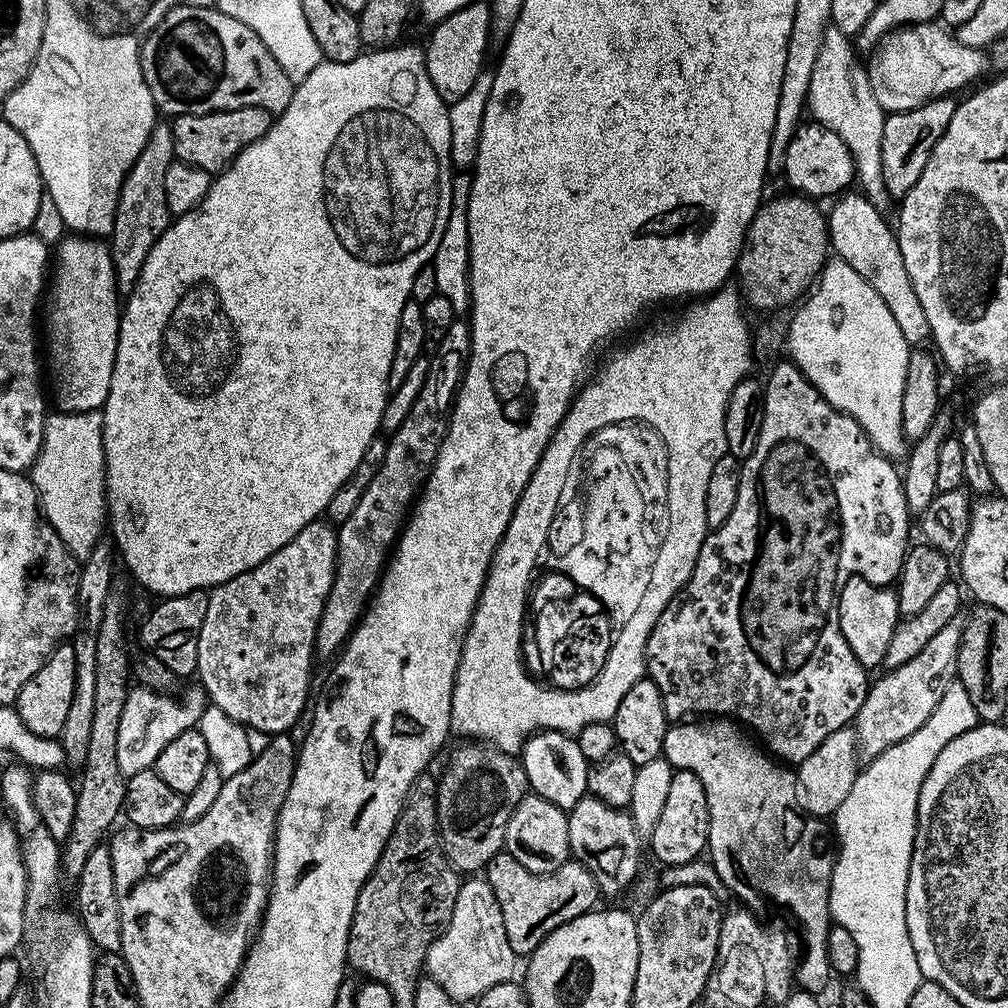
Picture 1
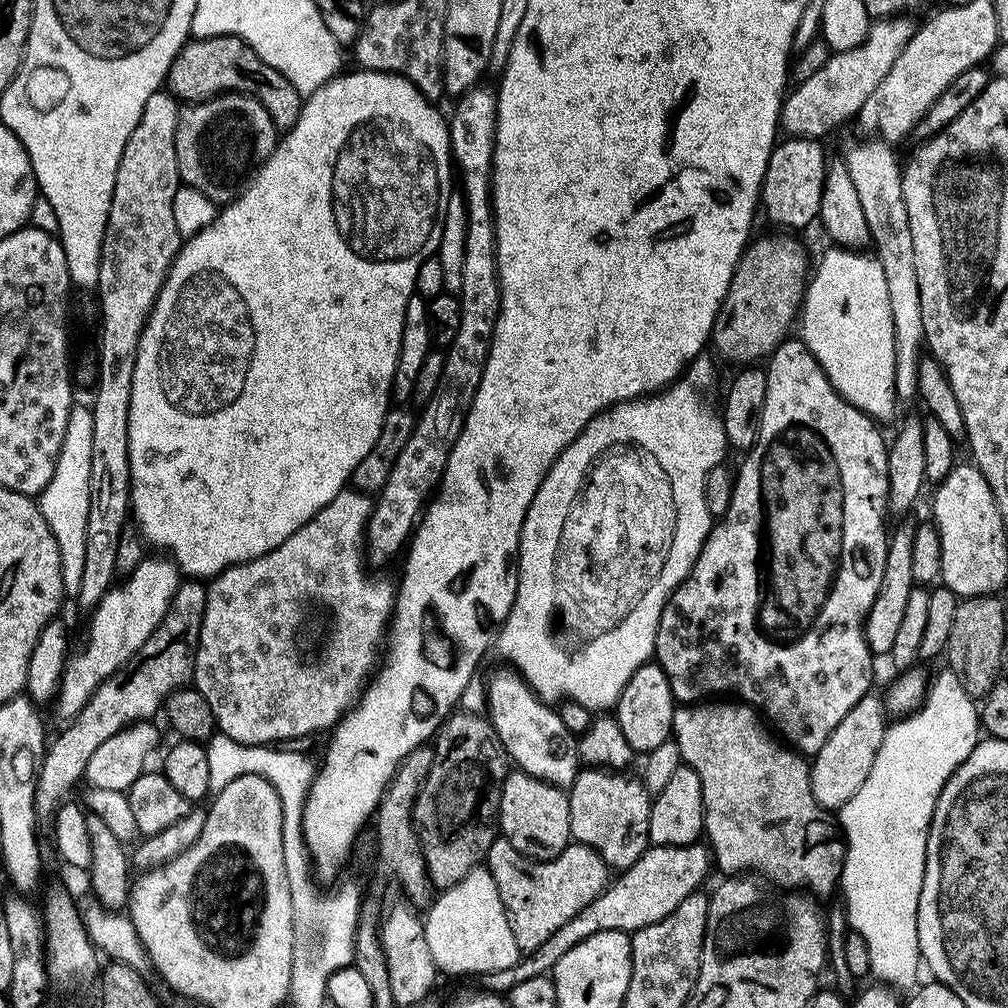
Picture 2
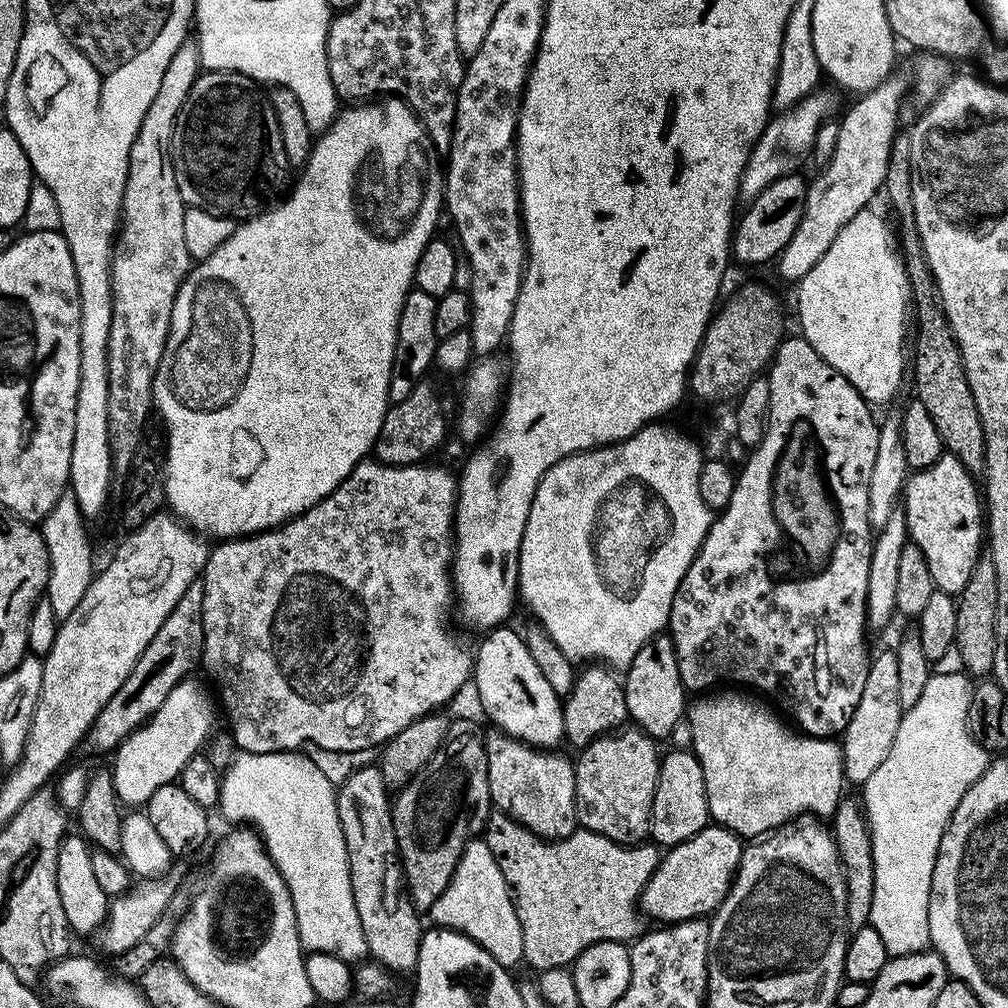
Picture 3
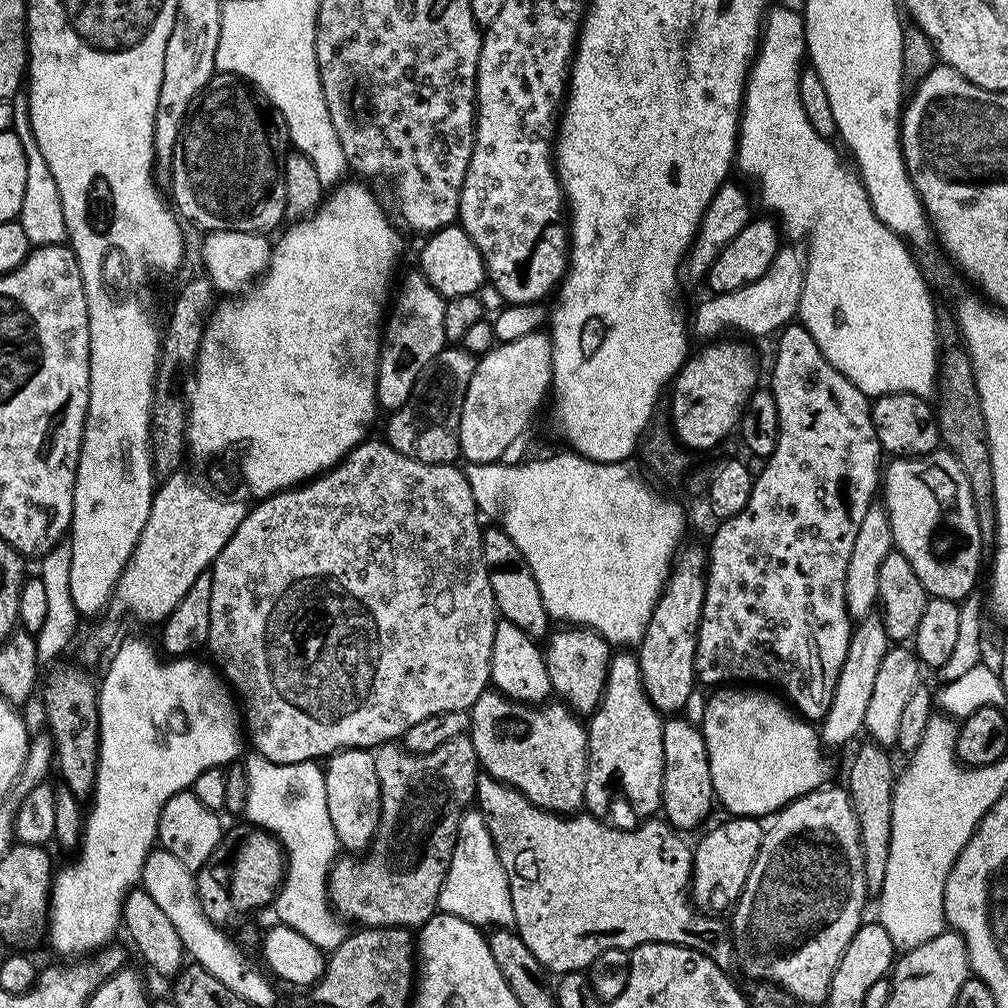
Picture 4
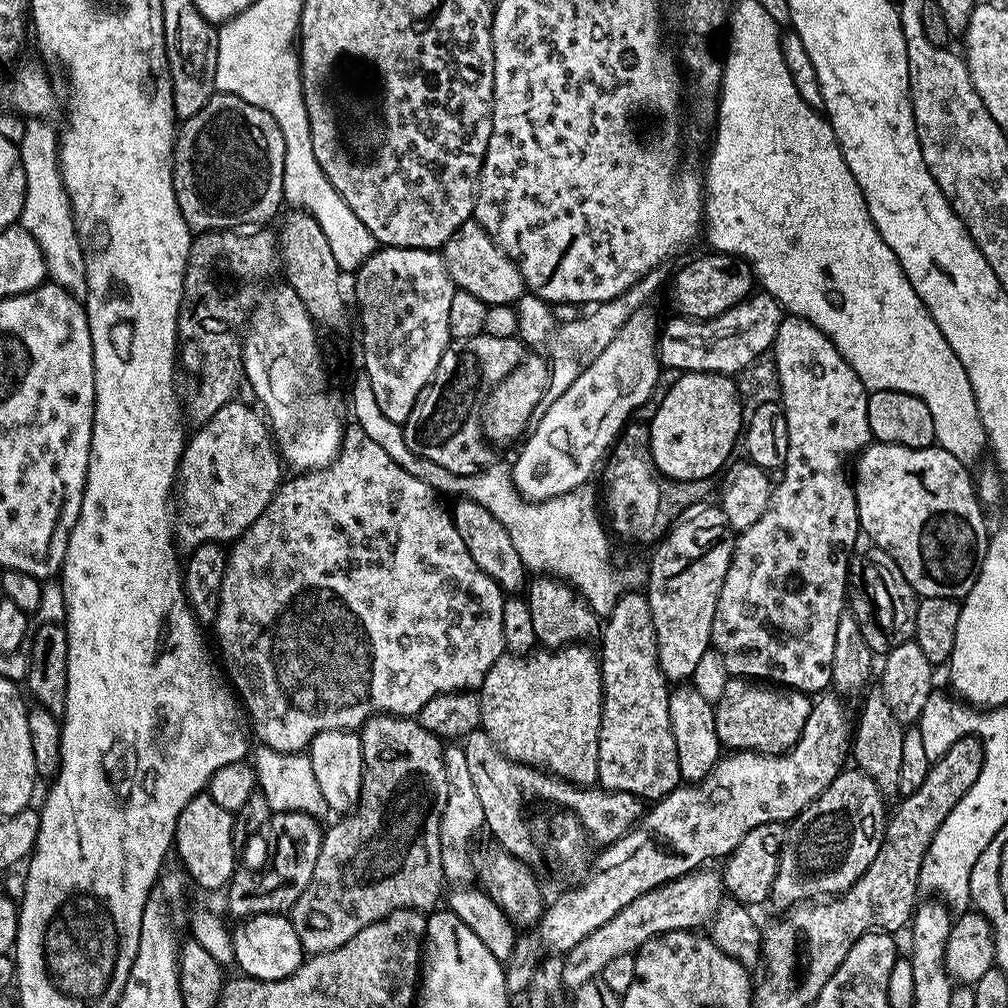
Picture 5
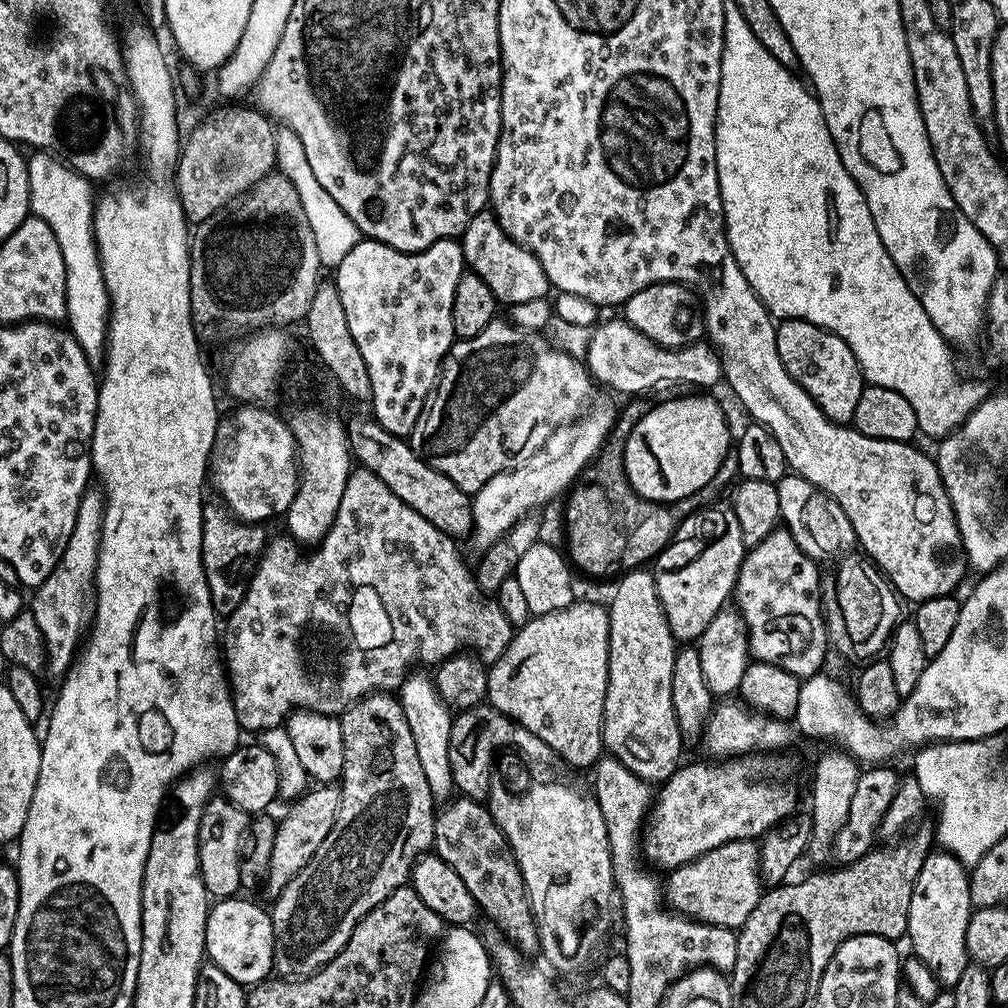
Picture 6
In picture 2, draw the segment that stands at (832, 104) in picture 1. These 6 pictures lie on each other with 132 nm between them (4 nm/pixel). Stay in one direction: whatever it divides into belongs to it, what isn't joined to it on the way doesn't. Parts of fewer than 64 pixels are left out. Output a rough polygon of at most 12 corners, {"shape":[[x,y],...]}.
{"shape":[[879,138],[842,159],[894,318],[897,401],[917,399],[922,294],[901,161]]}

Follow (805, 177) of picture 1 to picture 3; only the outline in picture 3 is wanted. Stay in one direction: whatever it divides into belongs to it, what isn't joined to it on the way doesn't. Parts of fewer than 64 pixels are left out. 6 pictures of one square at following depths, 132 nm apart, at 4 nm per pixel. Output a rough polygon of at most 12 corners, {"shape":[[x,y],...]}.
{"shape":[[770,182],[743,209],[731,255],[775,261],[794,238],[808,184]]}

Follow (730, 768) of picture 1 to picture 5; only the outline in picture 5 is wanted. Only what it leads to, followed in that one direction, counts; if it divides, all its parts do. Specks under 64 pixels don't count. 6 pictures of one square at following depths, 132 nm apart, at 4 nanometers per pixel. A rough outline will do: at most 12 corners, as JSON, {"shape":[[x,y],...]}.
{"shape":[[729,678],[716,703],[721,745],[785,753],[814,700]]}

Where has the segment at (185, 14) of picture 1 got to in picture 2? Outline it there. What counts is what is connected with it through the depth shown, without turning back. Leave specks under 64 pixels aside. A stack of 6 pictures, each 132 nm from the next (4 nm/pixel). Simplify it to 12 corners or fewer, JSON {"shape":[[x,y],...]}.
{"shape":[[236,36],[189,39],[166,88],[180,102],[244,92],[290,131],[302,103]]}

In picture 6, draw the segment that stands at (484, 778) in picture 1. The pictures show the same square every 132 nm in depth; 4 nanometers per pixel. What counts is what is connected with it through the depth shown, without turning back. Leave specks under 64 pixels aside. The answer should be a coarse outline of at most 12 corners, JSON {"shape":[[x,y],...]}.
{"shape":[[392,694],[340,713],[340,809],[271,905],[277,977],[409,883],[436,812]]}

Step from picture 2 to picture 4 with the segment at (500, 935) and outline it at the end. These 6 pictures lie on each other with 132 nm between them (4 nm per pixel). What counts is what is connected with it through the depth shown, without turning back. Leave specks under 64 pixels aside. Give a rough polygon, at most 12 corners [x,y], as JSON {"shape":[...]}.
{"shape":[[478,810],[460,819],[438,908],[512,924],[506,870]]}

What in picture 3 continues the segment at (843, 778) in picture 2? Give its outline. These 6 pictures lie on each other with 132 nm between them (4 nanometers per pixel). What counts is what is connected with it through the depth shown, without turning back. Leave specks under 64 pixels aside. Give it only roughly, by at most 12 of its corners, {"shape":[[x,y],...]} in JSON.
{"shape":[[875,653],[842,733],[844,779],[863,785],[894,746],[898,658]]}

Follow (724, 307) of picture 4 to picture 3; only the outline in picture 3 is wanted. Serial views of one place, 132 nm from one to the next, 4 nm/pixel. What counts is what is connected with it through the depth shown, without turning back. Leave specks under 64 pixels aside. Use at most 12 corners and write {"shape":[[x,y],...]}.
{"shape":[[908,84],[839,117],[780,276],[798,282],[883,189]]}

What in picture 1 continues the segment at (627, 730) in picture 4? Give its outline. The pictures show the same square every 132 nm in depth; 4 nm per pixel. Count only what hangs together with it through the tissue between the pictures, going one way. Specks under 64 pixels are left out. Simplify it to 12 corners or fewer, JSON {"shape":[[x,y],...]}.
{"shape":[[585,794],[567,809],[570,856],[605,897],[636,880],[628,810]]}

